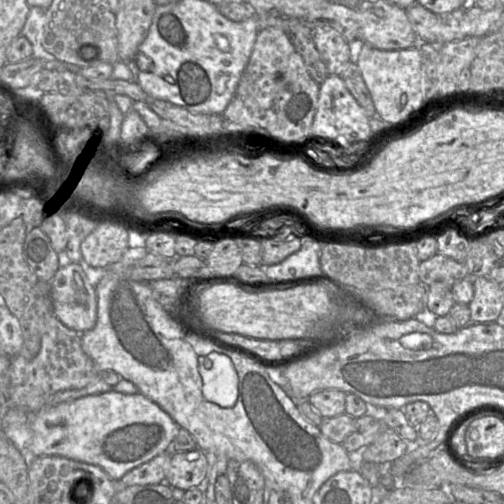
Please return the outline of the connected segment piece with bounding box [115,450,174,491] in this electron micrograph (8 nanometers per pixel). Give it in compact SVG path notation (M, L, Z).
M169 450L157 455L127 472L120 480L115 481L115 491L121 491L133 485L155 485L165 482L171 453L174 452Z

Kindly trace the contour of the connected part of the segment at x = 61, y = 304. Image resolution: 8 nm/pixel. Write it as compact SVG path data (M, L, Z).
M80 264L60 267L49 284L53 314L62 324L79 334L95 326L96 291Z

